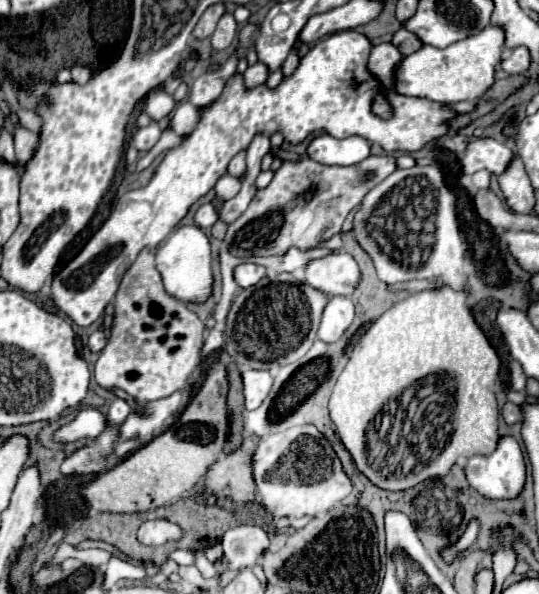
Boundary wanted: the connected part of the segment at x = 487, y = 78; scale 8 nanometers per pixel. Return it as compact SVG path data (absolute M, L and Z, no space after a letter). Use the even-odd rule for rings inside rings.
M488 25L478 35L470 35L444 49L424 45L420 51L400 61L396 89L408 97L426 97L440 103L478 101L494 83L494 71L500 65L504 39L502 27Z

